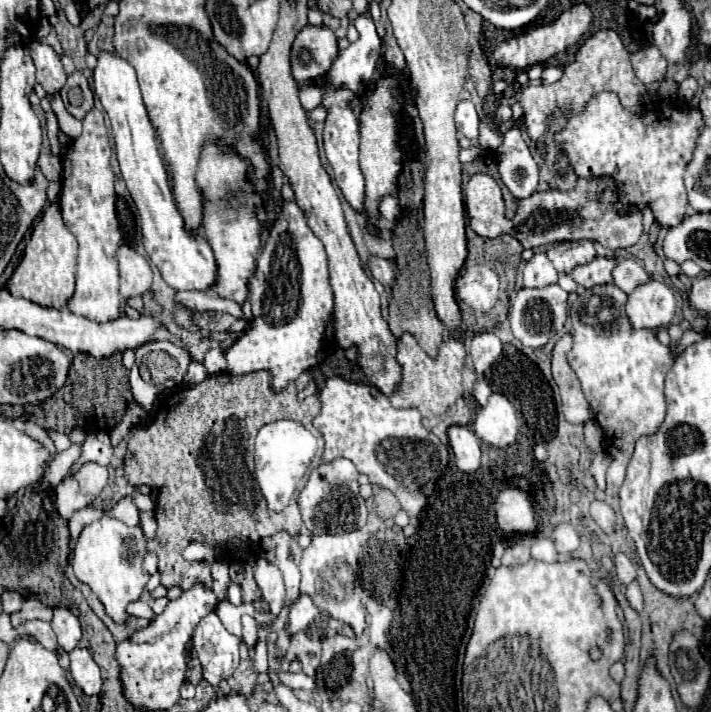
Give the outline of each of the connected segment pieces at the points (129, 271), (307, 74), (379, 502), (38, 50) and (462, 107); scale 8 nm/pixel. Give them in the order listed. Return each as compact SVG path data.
M128 246L118 248L120 262L120 296L124 300L142 296L152 286L152 270L144 256Z
M304 26L292 44L292 76L306 84L326 74L338 54L338 36L328 26Z
M380 490L374 496L374 506L376 506L376 512L382 520L392 518L400 510L400 504L398 504L398 500L394 498L394 494L390 490Z
M32 40L30 48L32 48L32 60L34 60L34 66L36 66L38 84L48 94L58 92L66 82L66 72L62 68L62 62L60 62L58 54L54 52L52 46L42 44L38 40Z
M464 100L458 104L456 108L456 128L472 142L476 144L478 142L478 124L480 124L480 118L476 114L476 108L472 102Z

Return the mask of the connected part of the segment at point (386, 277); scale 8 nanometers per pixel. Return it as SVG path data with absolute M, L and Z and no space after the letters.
M370 254L368 256L368 270L370 270L372 278L380 280L386 288L390 288L394 284L394 276L396 276L396 264L394 262L388 262L380 256Z

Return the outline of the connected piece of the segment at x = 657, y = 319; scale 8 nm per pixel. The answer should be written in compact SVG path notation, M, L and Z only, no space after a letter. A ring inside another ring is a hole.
M650 280L628 294L626 316L634 328L662 328L668 326L676 312L676 298L666 282Z

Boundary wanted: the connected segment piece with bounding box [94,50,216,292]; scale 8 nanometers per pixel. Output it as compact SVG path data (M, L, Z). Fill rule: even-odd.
M100 52L98 64L94 68L94 92L100 98L116 142L116 154L122 170L122 178L128 186L128 192L138 208L142 232L144 232L144 248L152 260L152 264L160 270L162 278L176 290L208 290L216 280L216 260L210 244L196 232L192 232L172 194L166 168L156 148L154 128L150 124L146 106L140 96L140 88L136 82L136 72L128 60L118 56L116 52Z

